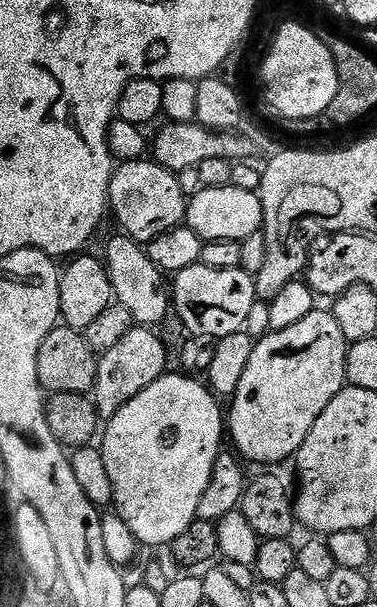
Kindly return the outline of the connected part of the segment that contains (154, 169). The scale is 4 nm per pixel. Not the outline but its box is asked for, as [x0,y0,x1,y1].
[107,158,189,246]

